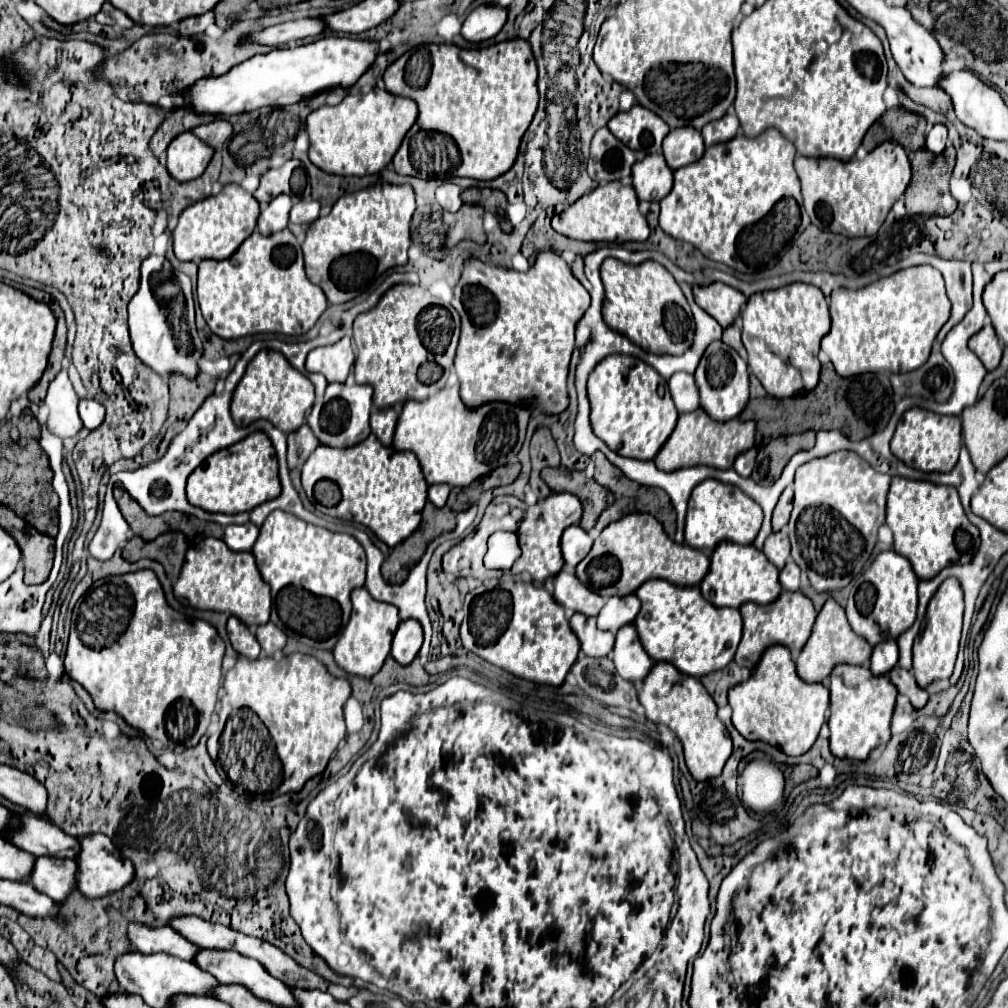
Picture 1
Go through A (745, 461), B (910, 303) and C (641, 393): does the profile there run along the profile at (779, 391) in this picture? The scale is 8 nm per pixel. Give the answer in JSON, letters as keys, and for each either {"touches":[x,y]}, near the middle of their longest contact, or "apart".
{"A":"apart","B":{"touches":[829,326]},"C":"apart"}

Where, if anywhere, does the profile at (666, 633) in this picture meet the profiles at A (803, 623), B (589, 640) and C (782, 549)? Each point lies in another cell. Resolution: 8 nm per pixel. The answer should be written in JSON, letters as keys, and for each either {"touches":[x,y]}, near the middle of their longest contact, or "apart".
{"A":{"touches":[741,633]},"B":"apart","C":"apart"}

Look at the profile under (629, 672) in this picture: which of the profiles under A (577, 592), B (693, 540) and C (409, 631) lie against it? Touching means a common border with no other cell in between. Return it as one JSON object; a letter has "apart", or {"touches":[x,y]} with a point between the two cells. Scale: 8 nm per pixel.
{"A":"apart","B":"apart","C":"apart"}

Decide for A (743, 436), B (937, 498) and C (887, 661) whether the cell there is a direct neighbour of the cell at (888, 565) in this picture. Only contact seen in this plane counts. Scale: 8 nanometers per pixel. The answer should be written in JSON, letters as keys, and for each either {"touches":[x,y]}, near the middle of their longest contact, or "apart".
{"A":"apart","B":{"touches":[908,562]},"C":{"touches":[884,640]}}

